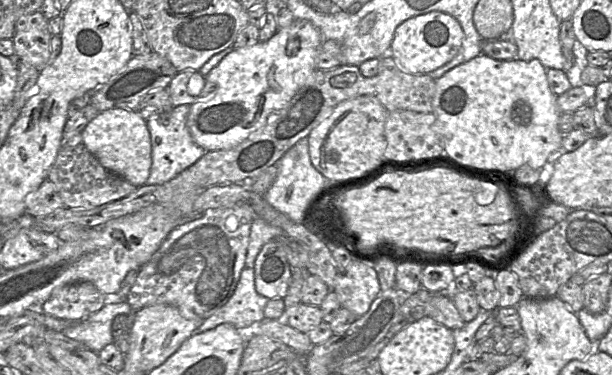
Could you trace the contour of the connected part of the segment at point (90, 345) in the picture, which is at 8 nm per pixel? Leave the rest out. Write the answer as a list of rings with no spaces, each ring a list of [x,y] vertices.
[[[106,302],[103,307],[88,317],[66,327],[62,333],[70,339],[82,342],[87,349],[98,353],[106,345],[113,342],[112,322],[117,315],[129,315],[132,312],[131,306],[126,302]]]

